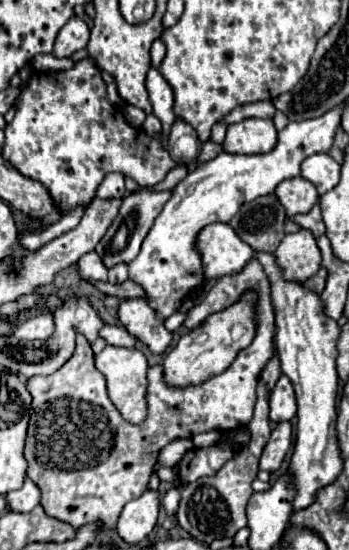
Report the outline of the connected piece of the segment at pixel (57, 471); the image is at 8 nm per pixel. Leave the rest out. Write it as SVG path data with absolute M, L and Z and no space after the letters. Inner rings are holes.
M254 258L238 276L222 276L222 280L216 280L216 284L208 290L208 294L204 294L202 300L198 300L198 304L188 312L188 318L186 318L184 326L186 326L188 330L200 328L200 326L204 324L204 320L206 320L210 314L226 310L228 306L232 306L234 302L238 302L238 300L240 300L244 294L248 294L248 292L254 292L254 294L256 294L256 336L254 336L252 344L250 344L248 348L244 348L244 350L238 352L236 360L232 362L232 366L230 366L228 370L224 370L222 374L218 374L218 376L206 380L206 384L198 384L198 386L194 386L194 388L184 388L184 390L182 390L182 388L166 388L166 384L162 384L162 366L149 367L146 393L148 418L146 418L140 426L134 426L134 424L126 422L126 420L120 416L120 412L116 410L116 406L110 402L108 392L106 392L106 380L104 380L104 376L96 370L92 348L90 348L88 340L86 340L82 334L78 334L76 352L72 354L72 358L70 358L60 370L56 370L54 374L48 374L48 376L32 376L32 378L28 380L28 390L30 390L30 394L32 394L32 410L30 410L28 438L26 438L26 448L24 448L24 456L26 456L26 460L28 460L28 472L26 472L26 474L28 474L28 478L42 490L42 506L44 506L44 510L46 510L48 516L54 516L54 518L58 518L58 520L62 520L62 522L68 522L72 528L80 528L80 526L84 526L84 524L98 524L102 530L108 530L108 532L110 532L110 530L116 530L116 522L118 522L118 516L120 516L124 504L130 502L130 500L134 500L134 498L138 498L138 496L148 488L148 480L150 480L150 474L152 474L152 466L154 466L154 462L156 462L156 458L158 458L158 452L160 452L166 444L170 444L172 440L178 440L178 438L192 438L192 436L196 436L198 432L208 432L208 430L234 430L234 428L238 428L240 424L246 424L246 420L250 420L250 416L252 416L252 412L254 412L254 402L256 402L256 394L254 394L254 392L256 392L258 376L260 376L260 372L264 370L264 366L268 364L268 360L274 356L274 344L272 344L272 338L274 338L274 312L272 312L272 306L270 306L270 282L268 282L268 278L266 278L266 274L264 274L262 264Z

